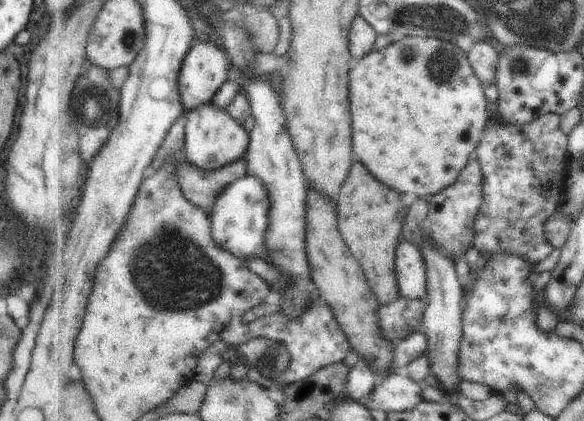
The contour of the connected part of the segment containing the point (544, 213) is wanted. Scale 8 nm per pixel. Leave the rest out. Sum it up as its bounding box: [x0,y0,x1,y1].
[476,103,568,264]

